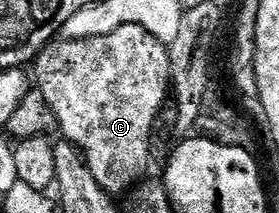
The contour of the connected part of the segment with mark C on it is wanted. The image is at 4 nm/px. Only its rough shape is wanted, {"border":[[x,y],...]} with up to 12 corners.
{"border":[[144,27],[60,40],[41,100],[112,195],[144,180],[171,54]]}

